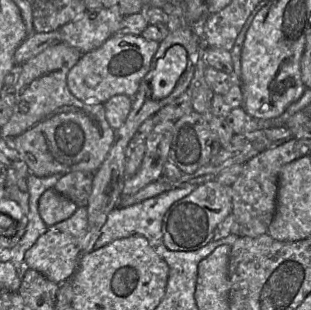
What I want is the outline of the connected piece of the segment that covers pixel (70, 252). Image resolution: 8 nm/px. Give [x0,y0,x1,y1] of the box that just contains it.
[24,207,87,284]

